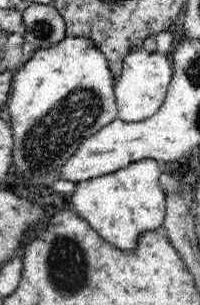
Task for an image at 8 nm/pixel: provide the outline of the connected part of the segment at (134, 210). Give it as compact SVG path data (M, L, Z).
M141 159L114 173L78 182L70 195L73 209L107 242L121 250L133 249L141 232L154 230L165 223L166 192L160 183L165 172L161 165L155 159Z

